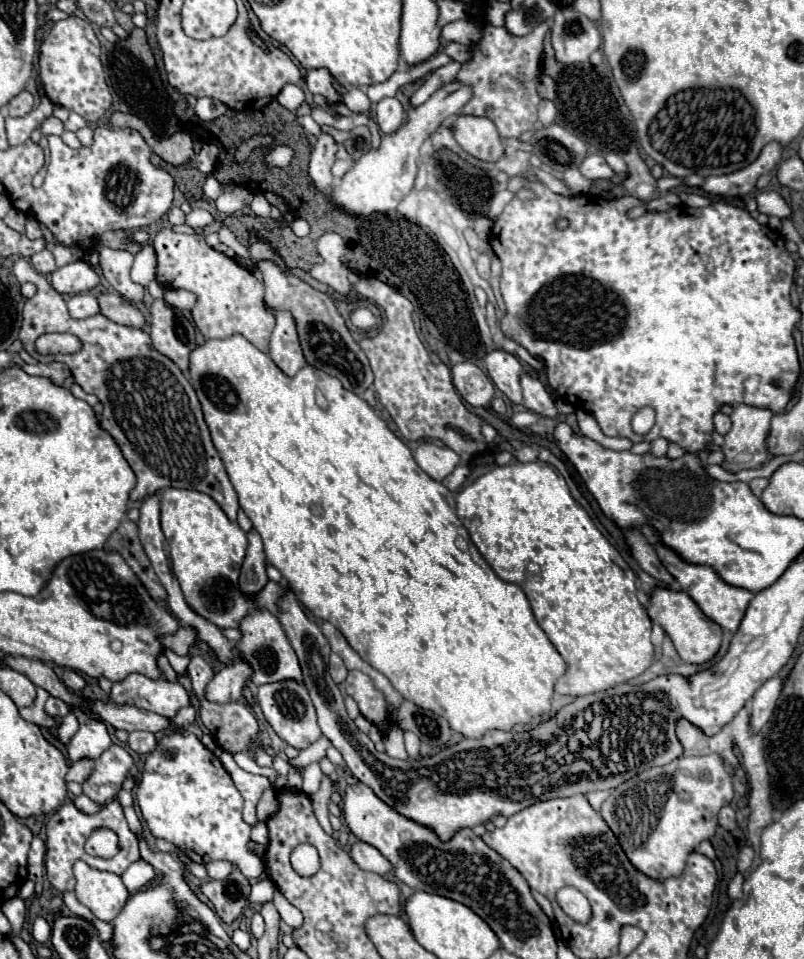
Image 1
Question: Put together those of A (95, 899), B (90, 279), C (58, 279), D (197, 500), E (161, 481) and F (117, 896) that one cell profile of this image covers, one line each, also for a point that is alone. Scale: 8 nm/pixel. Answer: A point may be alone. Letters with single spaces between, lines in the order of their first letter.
A F
B C
D
E

